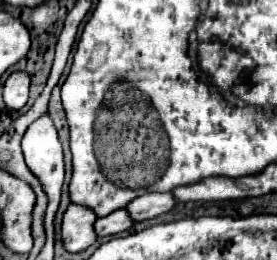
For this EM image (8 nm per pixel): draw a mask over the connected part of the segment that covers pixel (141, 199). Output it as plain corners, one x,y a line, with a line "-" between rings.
166,192
166,194
144,194
144,196
138,196
134,202
130,202
126,206
126,210
130,212
130,216
136,222
142,222
142,220
156,218
160,214
166,214
166,212
174,210
176,204
178,204
178,200
174,198
172,192

